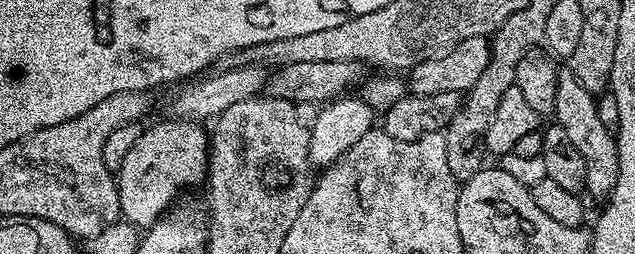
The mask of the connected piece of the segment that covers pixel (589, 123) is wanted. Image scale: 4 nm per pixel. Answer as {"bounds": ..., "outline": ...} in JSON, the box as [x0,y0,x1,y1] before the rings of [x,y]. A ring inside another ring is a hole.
{"bounds":[553,70,619,198],"outline":[[[570,70],[560,71],[557,78],[557,100],[553,113],[554,123],[561,126],[570,137],[574,148],[581,152],[585,158],[585,182],[586,194],[606,198],[610,196],[613,186],[617,186],[617,174],[619,173],[619,155],[617,154],[617,142],[615,133],[605,130],[601,118],[597,118],[596,97],[581,82],[577,82]]]}

